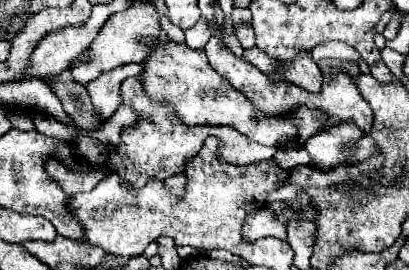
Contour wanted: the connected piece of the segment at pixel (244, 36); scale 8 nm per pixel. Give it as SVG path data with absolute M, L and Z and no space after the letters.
M238 24L234 28L242 48L252 48L255 45L255 32L252 25Z

